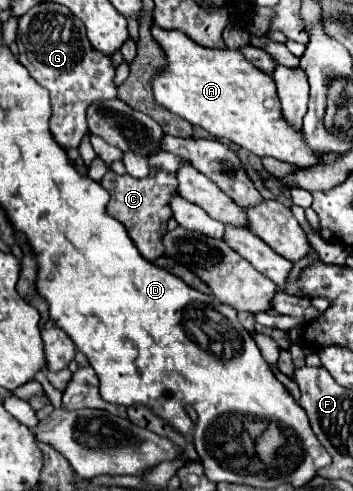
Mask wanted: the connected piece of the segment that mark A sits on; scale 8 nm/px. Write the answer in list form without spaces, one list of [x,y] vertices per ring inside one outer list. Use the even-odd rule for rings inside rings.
[[[156,25],[150,31],[166,55],[166,65],[152,77],[158,105],[180,115],[190,125],[206,129],[216,139],[236,143],[258,157],[268,155],[300,167],[318,163],[318,157],[302,143],[302,133],[282,119],[272,75],[256,69],[240,51],[208,49],[188,39],[182,31],[168,31]]]

